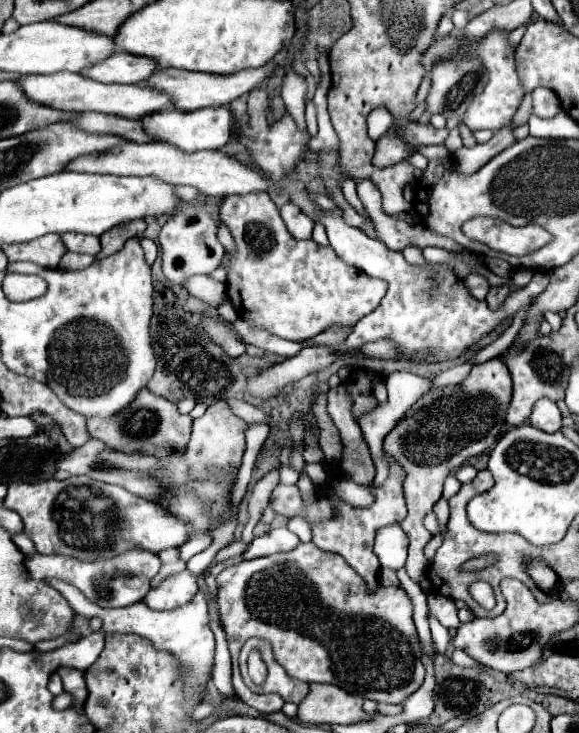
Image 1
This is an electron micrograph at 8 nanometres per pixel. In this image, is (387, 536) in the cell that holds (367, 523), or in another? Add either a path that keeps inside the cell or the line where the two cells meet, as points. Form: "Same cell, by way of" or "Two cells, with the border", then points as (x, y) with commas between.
Two cells, with the border (381, 568), (379, 559), (373, 552), (376, 531), (379, 528), (385, 527), (386, 525), (400, 524)

